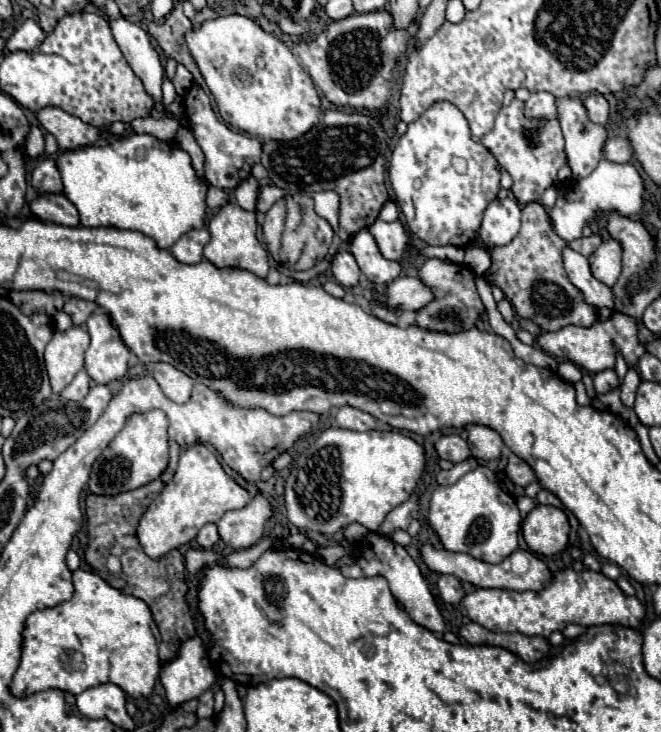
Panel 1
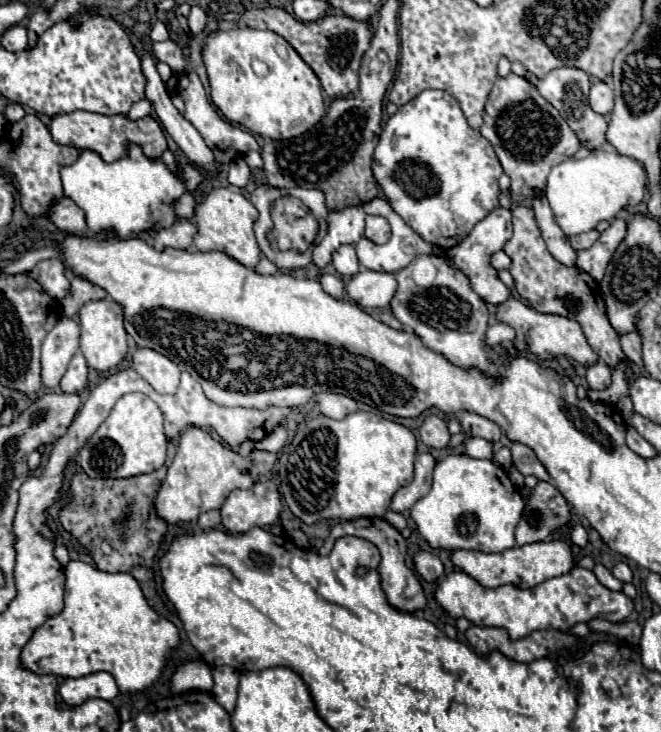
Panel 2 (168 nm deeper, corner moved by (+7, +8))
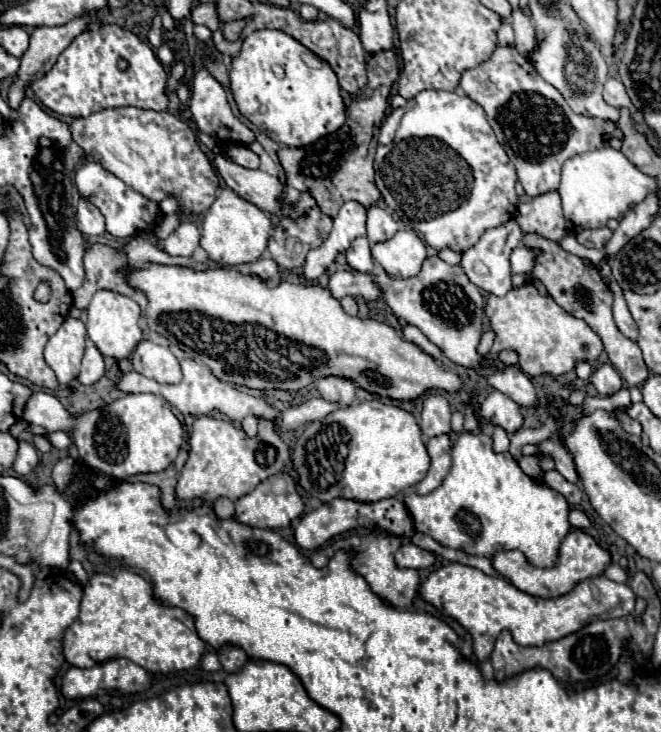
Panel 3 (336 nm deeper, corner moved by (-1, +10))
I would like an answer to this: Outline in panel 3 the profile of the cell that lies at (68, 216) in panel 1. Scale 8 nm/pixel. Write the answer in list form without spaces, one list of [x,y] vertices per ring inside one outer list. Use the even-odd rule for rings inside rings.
[[[88,200],[78,202],[76,226],[88,238],[100,238],[100,234],[106,232],[104,216],[100,216],[100,210],[96,206],[92,206],[92,202],[88,202]]]

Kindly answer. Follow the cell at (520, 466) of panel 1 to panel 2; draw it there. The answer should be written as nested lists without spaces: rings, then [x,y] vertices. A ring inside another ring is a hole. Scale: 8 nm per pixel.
[[[516,442],[516,444],[512,446],[512,460],[514,460],[514,466],[516,466],[524,476],[534,474],[534,476],[538,476],[538,478],[544,480],[544,482],[552,482],[550,474],[546,472],[544,464],[536,458],[536,454],[534,454],[532,448]]]

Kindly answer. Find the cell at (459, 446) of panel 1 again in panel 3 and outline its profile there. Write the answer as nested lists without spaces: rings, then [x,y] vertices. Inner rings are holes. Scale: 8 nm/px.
[[[428,396],[424,400],[424,410],[422,410],[422,420],[420,420],[420,428],[428,438],[434,436],[442,436],[442,434],[450,434],[450,406],[446,402],[446,398],[442,396]]]

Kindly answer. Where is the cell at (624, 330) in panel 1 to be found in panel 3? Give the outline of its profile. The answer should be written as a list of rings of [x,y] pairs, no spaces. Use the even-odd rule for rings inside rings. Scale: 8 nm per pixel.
[[[532,282],[522,288],[512,288],[502,298],[490,296],[486,300],[484,310],[490,328],[496,332],[490,354],[498,356],[502,350],[516,352],[520,368],[530,376],[566,374],[574,370],[574,364],[578,360],[594,362],[600,358],[604,350],[602,340],[590,330],[590,326],[584,320],[578,320],[572,314],[568,314],[550,296],[542,296]]]

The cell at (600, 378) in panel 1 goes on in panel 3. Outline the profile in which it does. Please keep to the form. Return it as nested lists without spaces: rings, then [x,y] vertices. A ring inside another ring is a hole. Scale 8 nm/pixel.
[[[604,364],[598,370],[594,370],[590,376],[590,382],[602,396],[610,396],[622,388],[622,378],[620,378],[618,370],[610,364]]]

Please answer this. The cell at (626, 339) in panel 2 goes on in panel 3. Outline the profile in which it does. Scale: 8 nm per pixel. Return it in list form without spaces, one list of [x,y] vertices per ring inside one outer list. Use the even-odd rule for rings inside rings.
[[[610,280],[610,288],[612,288],[612,292],[614,292],[614,322],[616,322],[618,330],[620,330],[626,338],[630,338],[630,340],[636,342],[636,340],[638,340],[638,326],[636,326],[632,314],[630,314],[628,308],[626,308],[626,300],[624,300],[624,296],[622,296],[622,290],[620,290],[620,286],[618,286],[614,280]]]

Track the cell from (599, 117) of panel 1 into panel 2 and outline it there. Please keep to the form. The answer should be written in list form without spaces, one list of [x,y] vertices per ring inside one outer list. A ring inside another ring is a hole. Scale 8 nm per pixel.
[[[594,82],[590,90],[590,106],[598,114],[610,114],[614,106],[614,92],[606,82]]]

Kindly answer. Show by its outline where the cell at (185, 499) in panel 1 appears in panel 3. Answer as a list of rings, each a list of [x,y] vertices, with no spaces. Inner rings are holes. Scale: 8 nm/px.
[[[200,416],[194,420],[190,434],[190,456],[180,470],[176,484],[176,496],[180,500],[214,502],[216,498],[236,500],[252,492],[262,480],[280,472],[290,462],[290,450],[286,442],[276,434],[274,422],[258,420],[258,436],[246,438],[242,428],[236,428],[228,420],[216,420]]]

